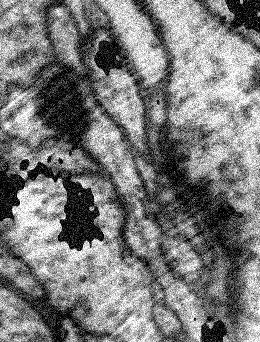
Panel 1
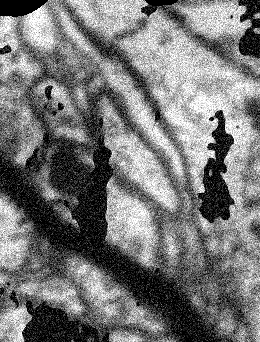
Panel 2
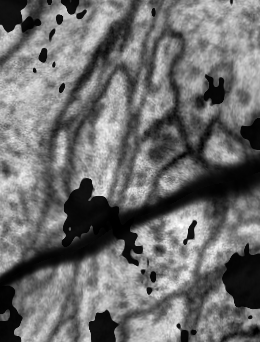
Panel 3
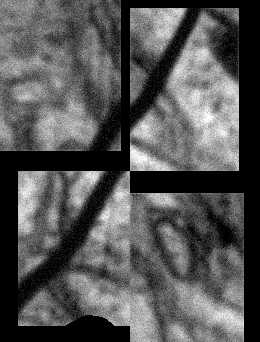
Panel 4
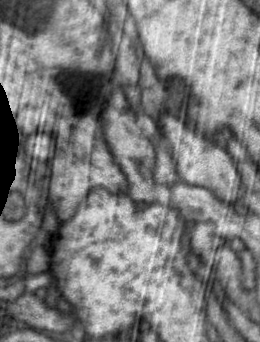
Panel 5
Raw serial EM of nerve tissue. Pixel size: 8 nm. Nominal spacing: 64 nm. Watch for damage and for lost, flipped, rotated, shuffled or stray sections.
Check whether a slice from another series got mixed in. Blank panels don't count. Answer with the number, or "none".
none

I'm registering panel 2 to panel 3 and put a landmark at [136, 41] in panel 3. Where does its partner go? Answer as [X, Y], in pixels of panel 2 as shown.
[90, 81]

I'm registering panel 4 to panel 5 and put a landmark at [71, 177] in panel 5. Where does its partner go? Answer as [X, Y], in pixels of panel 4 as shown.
[48, 124]

